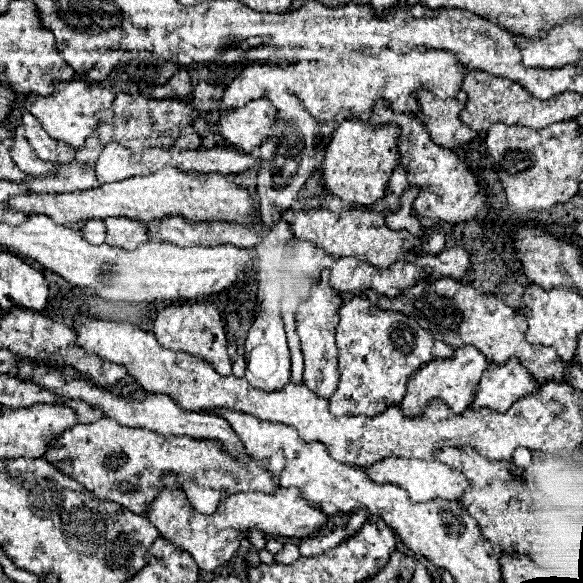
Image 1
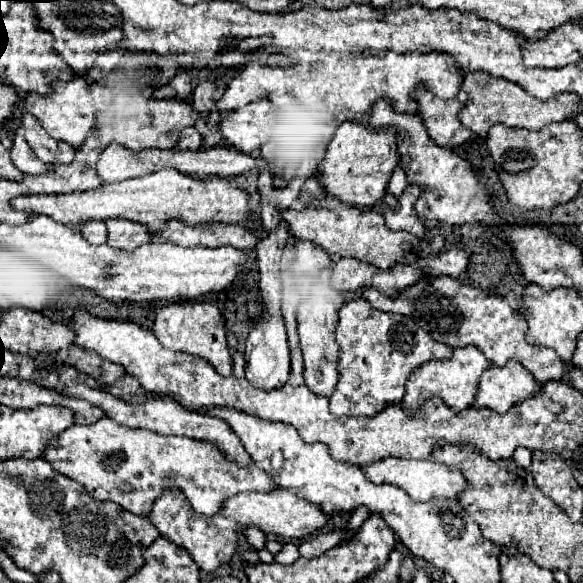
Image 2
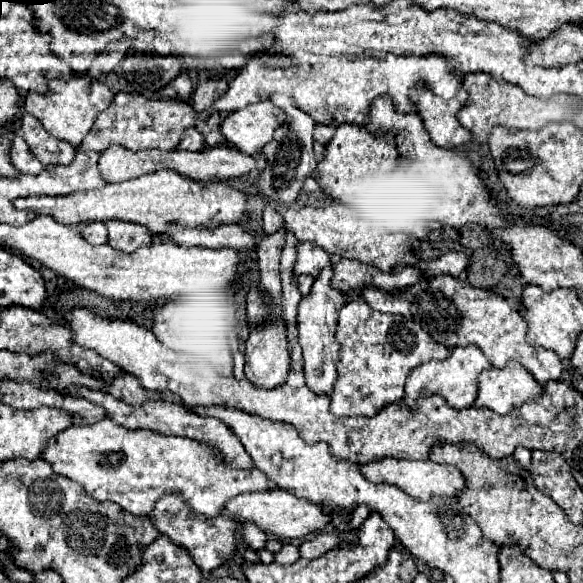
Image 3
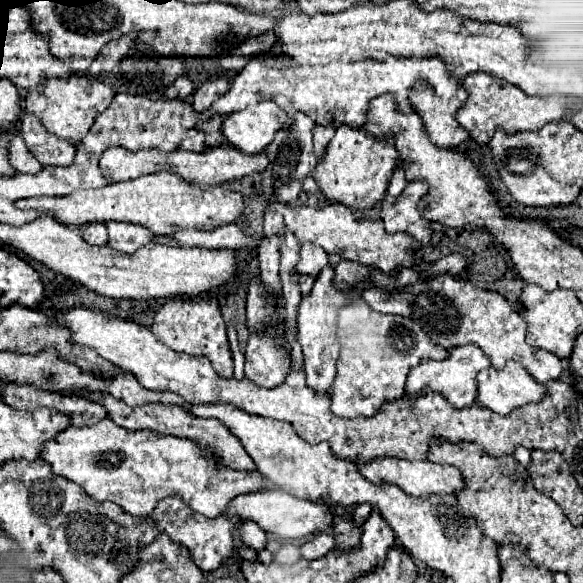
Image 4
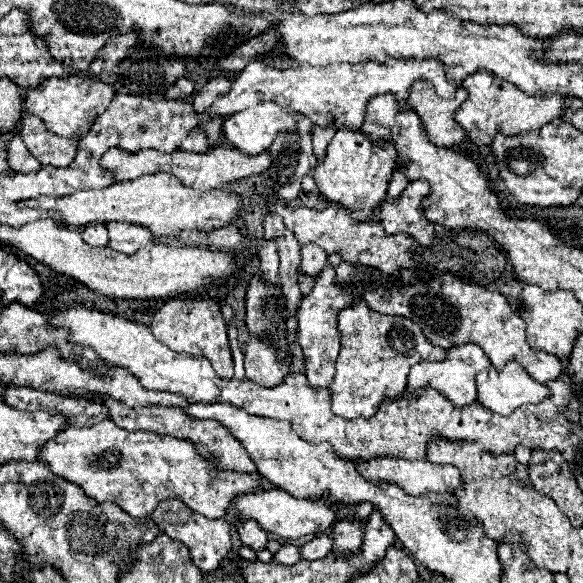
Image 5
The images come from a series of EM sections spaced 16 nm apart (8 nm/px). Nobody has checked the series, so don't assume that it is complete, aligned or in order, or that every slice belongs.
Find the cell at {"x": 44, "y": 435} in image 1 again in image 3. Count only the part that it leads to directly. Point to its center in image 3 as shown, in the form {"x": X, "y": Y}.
{"x": 5, "y": 434}

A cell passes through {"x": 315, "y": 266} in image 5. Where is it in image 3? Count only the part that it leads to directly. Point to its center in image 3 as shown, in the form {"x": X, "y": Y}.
{"x": 312, "y": 259}

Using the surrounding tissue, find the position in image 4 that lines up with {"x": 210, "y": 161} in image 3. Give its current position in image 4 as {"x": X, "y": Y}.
{"x": 210, "y": 161}

